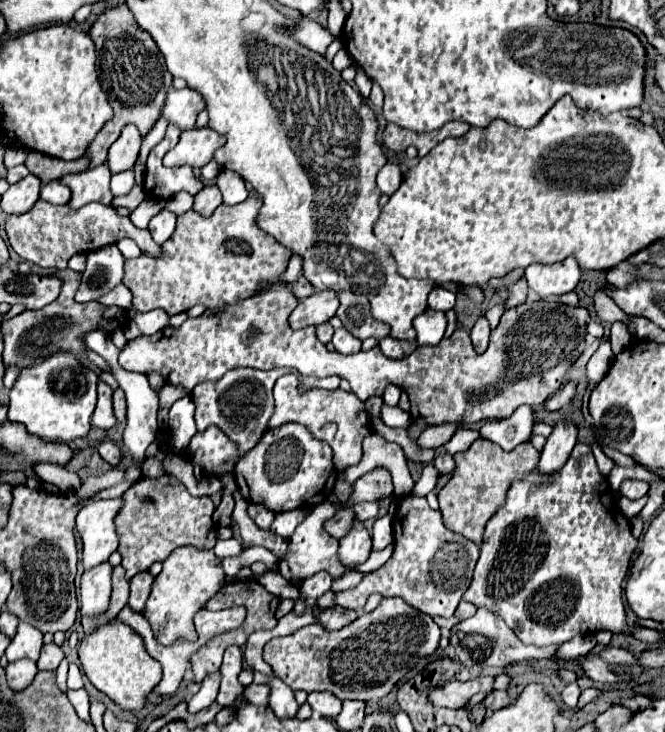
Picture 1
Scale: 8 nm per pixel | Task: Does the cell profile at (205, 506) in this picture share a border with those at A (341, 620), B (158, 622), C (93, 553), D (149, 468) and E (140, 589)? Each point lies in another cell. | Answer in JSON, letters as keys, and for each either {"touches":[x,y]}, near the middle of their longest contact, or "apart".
{"A":"apart","B":{"touches":[187,545]},"C":{"touches":[115,523]},"D":{"touches":[153,477]},"E":{"touches":[139,572]}}

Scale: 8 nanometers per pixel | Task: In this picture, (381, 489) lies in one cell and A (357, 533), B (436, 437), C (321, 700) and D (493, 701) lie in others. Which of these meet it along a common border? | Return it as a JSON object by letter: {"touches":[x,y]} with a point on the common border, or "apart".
{"A":"apart","B":"apart","C":"apart","D":"apart"}

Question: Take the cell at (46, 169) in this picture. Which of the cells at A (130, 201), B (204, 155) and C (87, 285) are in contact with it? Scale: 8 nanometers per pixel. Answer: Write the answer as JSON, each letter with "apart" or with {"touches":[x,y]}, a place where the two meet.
{"A":"apart","B":"apart","C":"apart"}

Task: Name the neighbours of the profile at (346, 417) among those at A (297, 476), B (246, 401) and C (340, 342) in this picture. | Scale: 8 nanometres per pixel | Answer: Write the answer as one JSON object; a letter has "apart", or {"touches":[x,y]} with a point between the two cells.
{"A":{"touches":[312,437]},"B":{"touches":[273,400]},"C":"apart"}

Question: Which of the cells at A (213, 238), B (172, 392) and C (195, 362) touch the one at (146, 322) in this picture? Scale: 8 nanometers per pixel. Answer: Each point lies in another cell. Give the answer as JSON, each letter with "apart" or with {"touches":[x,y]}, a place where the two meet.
{"A":{"touches":[151,310]},"B":"apart","C":{"touches":[155,333]}}

